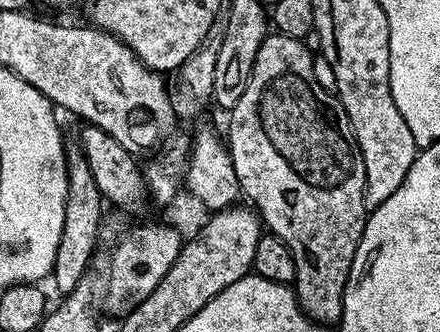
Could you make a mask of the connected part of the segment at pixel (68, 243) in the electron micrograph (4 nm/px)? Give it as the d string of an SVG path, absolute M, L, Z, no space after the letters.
M71 141L65 147L67 153L67 201L65 203L65 225L61 231L61 241L57 245L57 257L51 270L55 287L60 296L66 297L70 291L77 289L83 275L88 274L91 258L95 255L95 246L99 243L99 226L103 223L103 194L93 181L93 172L85 153L78 142Z

